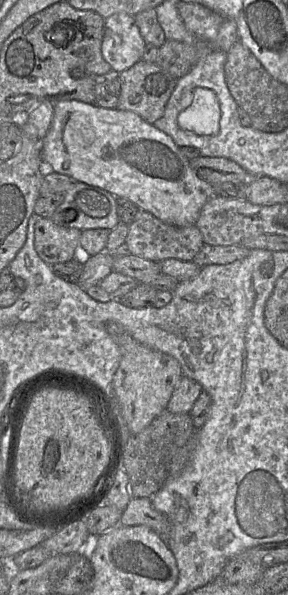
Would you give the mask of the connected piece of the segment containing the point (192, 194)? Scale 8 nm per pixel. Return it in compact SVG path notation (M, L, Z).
M77 100L56 101L50 128L41 142L41 152L45 170L98 187L116 198L126 198L139 209L179 227L195 225L202 207L216 195L214 186L197 175L173 139L132 111L103 108Z

